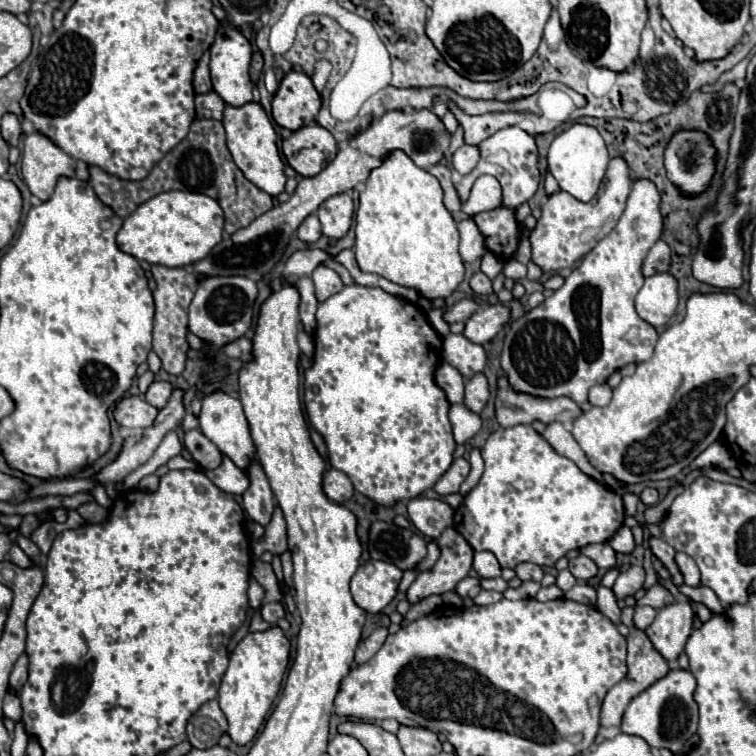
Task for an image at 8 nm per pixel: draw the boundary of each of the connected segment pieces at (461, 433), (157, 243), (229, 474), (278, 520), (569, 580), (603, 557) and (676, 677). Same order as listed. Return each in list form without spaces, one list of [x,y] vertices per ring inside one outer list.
[[[453,404],[449,418],[453,424],[453,436],[457,444],[465,444],[481,430],[481,416],[469,410],[465,404]]]
[[[169,190],[143,202],[129,218],[125,218],[117,234],[117,246],[137,260],[179,268],[205,258],[211,248],[221,242],[221,238],[223,210],[217,200],[199,192]]]
[[[223,456],[223,462],[215,470],[209,470],[205,474],[217,488],[229,494],[241,496],[249,488],[249,476],[241,468],[237,468],[227,456]]]
[[[279,506],[275,508],[271,522],[265,526],[263,538],[255,540],[251,550],[255,552],[255,556],[259,556],[263,552],[283,554],[287,550],[287,526],[285,526],[285,516]]]
[[[561,570],[559,576],[557,576],[557,586],[559,586],[563,592],[567,592],[569,588],[573,588],[577,582],[579,582],[579,580],[577,580],[569,570]]]
[[[609,542],[603,544],[591,544],[581,550],[587,558],[591,558],[599,568],[609,570],[615,566],[615,550],[609,546]]]
[[[669,670],[663,678],[631,700],[623,714],[621,730],[625,734],[641,736],[651,748],[669,748],[673,754],[685,752],[685,740],[697,730],[697,702],[693,700],[695,686],[697,682],[689,670]]]

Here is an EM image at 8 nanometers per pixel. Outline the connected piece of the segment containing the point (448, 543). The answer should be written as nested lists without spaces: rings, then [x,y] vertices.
[[[447,528],[437,538],[437,546],[441,550],[441,556],[435,562],[435,566],[431,570],[421,572],[407,590],[407,600],[411,604],[431,594],[445,594],[453,590],[457,582],[465,578],[473,566],[475,550],[455,528]]]

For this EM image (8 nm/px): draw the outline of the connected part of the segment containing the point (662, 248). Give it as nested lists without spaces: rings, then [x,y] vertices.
[[[657,240],[643,262],[643,276],[653,276],[657,272],[667,272],[671,264],[671,248],[667,242]]]

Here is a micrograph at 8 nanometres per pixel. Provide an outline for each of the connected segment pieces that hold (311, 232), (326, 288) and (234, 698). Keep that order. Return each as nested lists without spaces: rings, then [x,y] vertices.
[[[309,214],[309,216],[301,222],[301,226],[297,228],[297,236],[299,236],[303,242],[307,242],[307,244],[313,244],[313,242],[317,242],[317,240],[321,238],[321,224],[319,224],[319,220],[317,220],[315,214]]]
[[[319,264],[313,274],[311,274],[311,280],[315,284],[315,294],[317,294],[317,300],[327,300],[329,296],[337,294],[341,288],[343,288],[343,282],[339,278],[339,274],[331,268],[327,268],[325,264]]]
[[[271,626],[265,632],[249,632],[231,652],[229,668],[223,676],[217,702],[223,714],[227,716],[229,722],[227,734],[233,738],[235,744],[245,746],[259,732],[259,726],[263,724],[281,688],[287,664],[289,664],[289,640],[285,638],[279,626]]]

